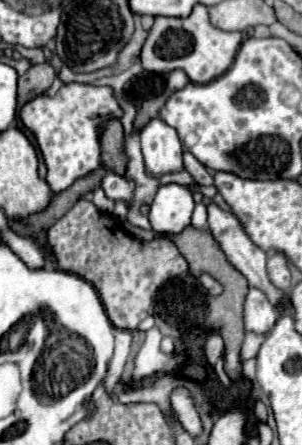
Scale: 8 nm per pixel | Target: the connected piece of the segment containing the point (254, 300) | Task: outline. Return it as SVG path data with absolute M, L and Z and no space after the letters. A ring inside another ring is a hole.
M249 289L249 295L245 299L245 333L269 333L277 317L279 313L273 305L269 305L265 293L261 293L259 289Z

